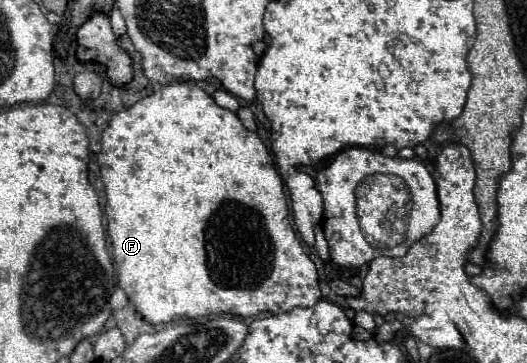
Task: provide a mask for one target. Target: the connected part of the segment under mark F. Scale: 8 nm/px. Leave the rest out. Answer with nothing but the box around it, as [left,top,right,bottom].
[90,83,321,337]

